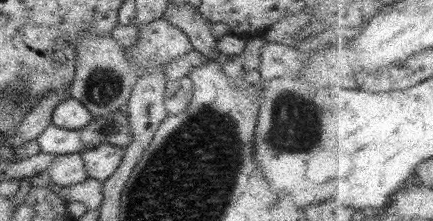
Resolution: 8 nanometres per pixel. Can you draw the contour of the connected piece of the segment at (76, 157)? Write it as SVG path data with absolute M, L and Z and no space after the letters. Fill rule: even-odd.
M70 153L57 156L46 169L53 180L52 185L69 187L81 183L90 177L85 171L84 159L81 153Z

